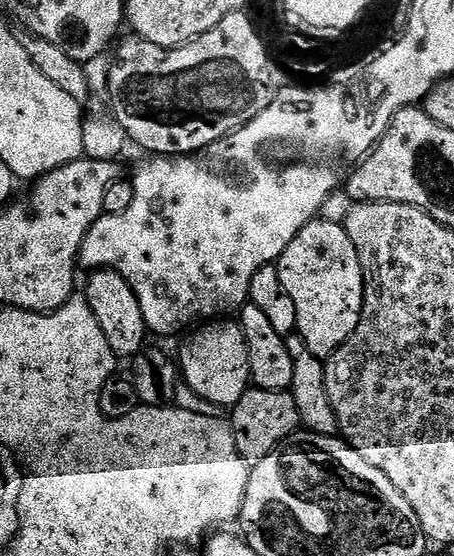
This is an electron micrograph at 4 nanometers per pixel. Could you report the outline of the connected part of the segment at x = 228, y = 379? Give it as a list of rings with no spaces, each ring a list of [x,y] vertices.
[[[209,320],[198,325],[182,344],[179,357],[179,374],[184,385],[203,400],[222,408],[236,406],[251,386],[245,337],[240,325],[229,321],[233,320]]]

